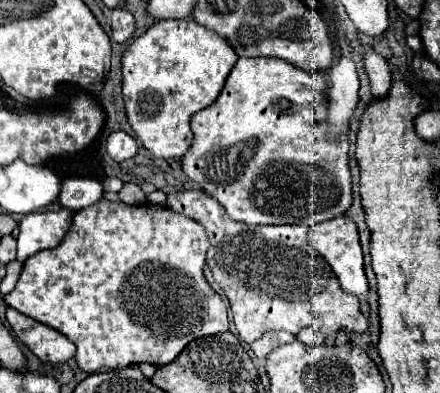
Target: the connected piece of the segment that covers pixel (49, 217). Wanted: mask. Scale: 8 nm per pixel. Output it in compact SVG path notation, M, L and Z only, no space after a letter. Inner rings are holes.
M56 208L48 212L34 212L20 220L20 236L18 236L18 262L24 262L32 254L56 248L72 222L72 210Z

